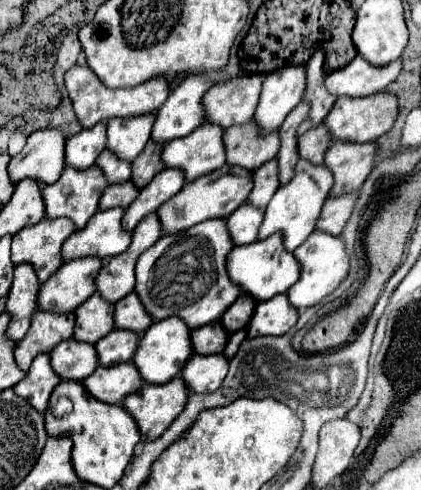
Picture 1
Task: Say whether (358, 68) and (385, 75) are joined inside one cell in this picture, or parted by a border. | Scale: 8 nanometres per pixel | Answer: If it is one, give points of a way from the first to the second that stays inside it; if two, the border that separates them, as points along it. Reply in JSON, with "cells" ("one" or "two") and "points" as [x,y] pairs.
{"cells":"one","points":[[372,73]]}

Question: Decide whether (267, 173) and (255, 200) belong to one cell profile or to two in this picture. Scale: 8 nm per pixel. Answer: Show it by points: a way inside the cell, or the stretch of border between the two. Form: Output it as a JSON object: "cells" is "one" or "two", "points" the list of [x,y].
{"cells":"one","points":[[262,182],[266,190]]}

